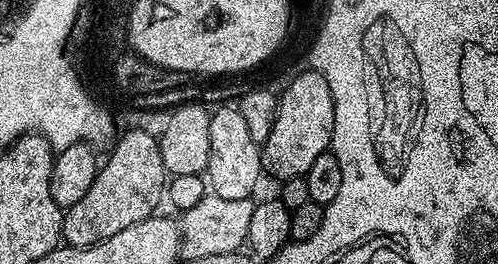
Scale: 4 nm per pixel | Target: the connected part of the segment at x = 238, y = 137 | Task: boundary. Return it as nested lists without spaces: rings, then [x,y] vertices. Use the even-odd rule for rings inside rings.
[[[220,104],[211,111],[210,160],[206,171],[208,189],[222,196],[222,200],[252,198],[252,189],[260,182],[262,175],[262,146],[255,142],[242,120],[242,112],[235,105]]]

